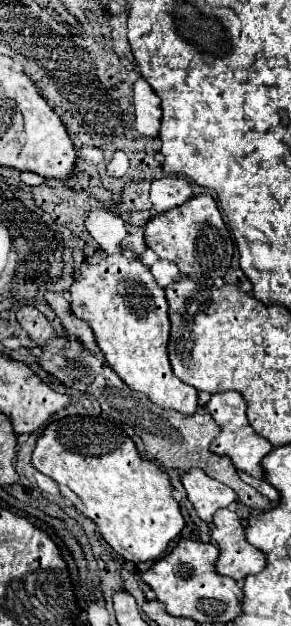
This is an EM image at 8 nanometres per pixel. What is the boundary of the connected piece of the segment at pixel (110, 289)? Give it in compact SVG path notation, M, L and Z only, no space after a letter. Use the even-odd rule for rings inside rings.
M106 252L86 256L80 266L80 274L74 274L70 294L72 312L80 320L88 322L108 365L129 388L144 392L162 408L176 410L184 416L196 414L200 406L198 392L173 374L166 352L170 322L164 290L156 284L148 266L144 266L140 258L126 258L122 254Z

